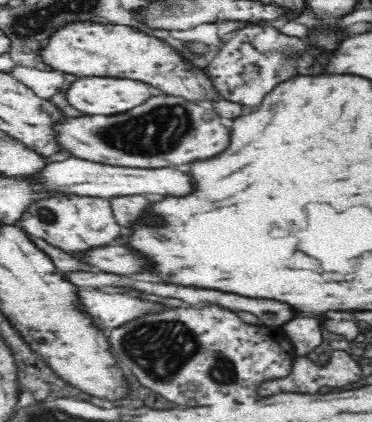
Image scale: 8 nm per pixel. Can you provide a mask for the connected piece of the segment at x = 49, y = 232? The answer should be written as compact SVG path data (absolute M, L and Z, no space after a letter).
M49 196L49 200L37 200L37 204L33 204L33 208L29 208L29 212L25 212L25 216L17 224L29 236L43 238L77 258L89 248L105 248L105 244L121 234L109 202L103 198L89 200L87 196Z

